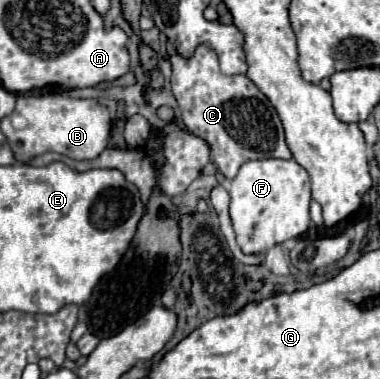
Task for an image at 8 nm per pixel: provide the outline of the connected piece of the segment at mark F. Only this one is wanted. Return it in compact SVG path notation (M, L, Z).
M294 159L246 161L230 181L230 219L244 253L264 253L276 243L302 235L310 225L310 177Z

